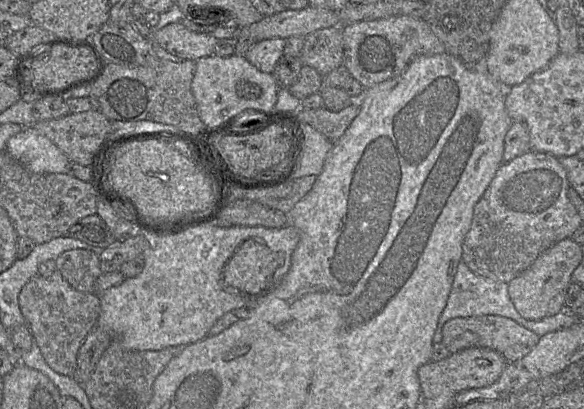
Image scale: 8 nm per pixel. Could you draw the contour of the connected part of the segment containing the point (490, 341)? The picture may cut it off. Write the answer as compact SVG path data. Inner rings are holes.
M497 315L457 317L447 321L442 329L441 343L451 354L468 348L488 348L500 353L508 363L518 363L539 342L540 337L515 321Z

